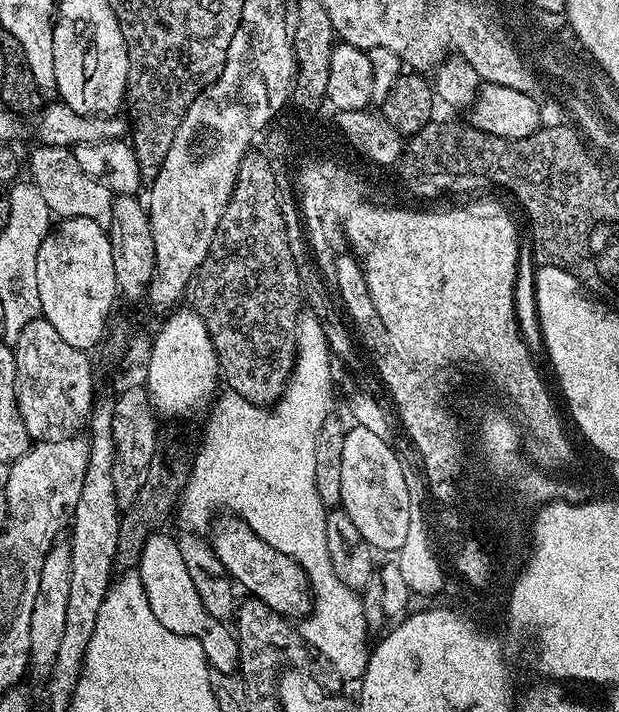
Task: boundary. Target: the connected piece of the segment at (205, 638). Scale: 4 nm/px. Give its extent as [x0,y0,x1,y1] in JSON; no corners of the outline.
[136,532,240,675]

